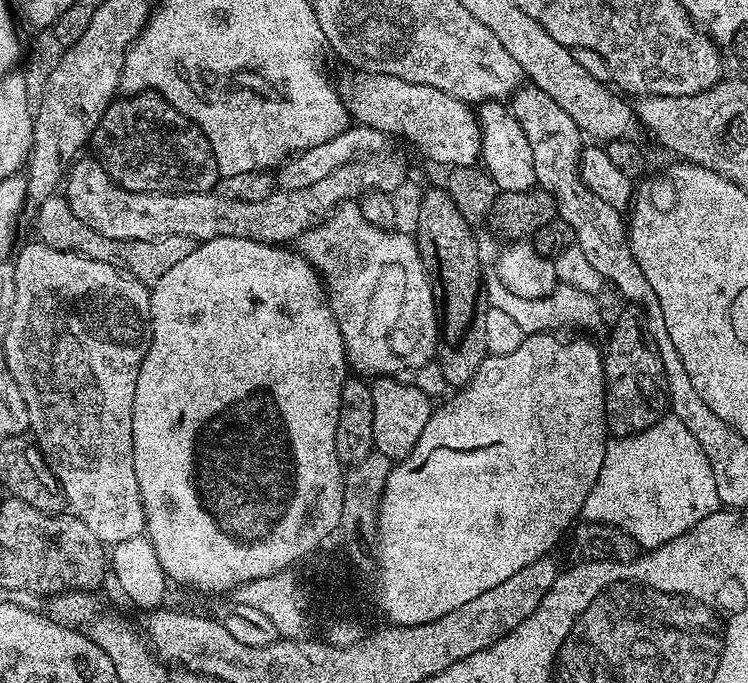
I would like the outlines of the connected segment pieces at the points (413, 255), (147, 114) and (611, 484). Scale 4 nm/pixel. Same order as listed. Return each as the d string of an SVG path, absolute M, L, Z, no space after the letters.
M349 202L340 204L323 223L305 232L298 248L326 285L332 313L342 330L344 355L348 357L353 373L372 376L368 378L392 378L433 363L438 335L436 303L428 271L424 269L418 246L409 233L407 236L400 232L395 236L387 227L371 224L363 216L361 205Z
M156 91L113 100L96 128L95 144L95 159L128 191L212 192L221 179L207 134Z
M665 414L657 424L650 426L646 430L642 430L636 436L621 436L613 439L611 443L609 443L606 454L604 455L604 461L602 462L602 470L598 474L598 482L594 482L590 494L586 494L586 502L584 503L582 516L585 521L599 522L604 526L612 526L617 522L622 522L624 532L630 534L630 538L638 541L641 549L651 550L662 546L666 542L670 542L674 538L678 538L682 534L686 534L686 530L698 526L698 522L702 522L702 518L721 511L721 508L722 505L718 498L718 486L714 486L714 474L710 470L710 462L706 458L706 454L702 454L702 446L698 446L694 434L690 434L690 430L686 430L686 426L682 426L682 422L678 422L676 416Z

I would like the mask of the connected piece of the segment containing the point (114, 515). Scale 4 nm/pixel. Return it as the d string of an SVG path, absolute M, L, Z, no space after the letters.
M40 246L32 256L30 297L28 368L44 415L42 451L60 481L67 507L106 546L145 535L144 498L135 466L134 406L140 371L154 339L149 285L115 264Z

